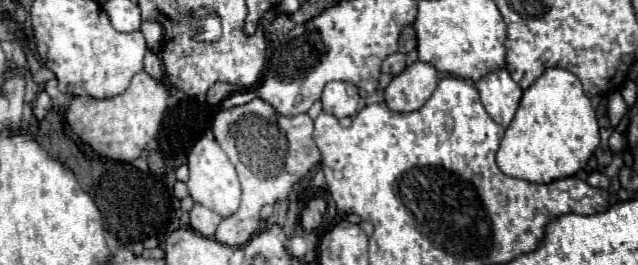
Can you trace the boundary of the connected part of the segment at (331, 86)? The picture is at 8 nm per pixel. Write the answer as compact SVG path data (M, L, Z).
M344 81L328 83L320 97L324 111L334 115L336 119L356 115L358 99L360 99L358 89L352 83L344 83Z

